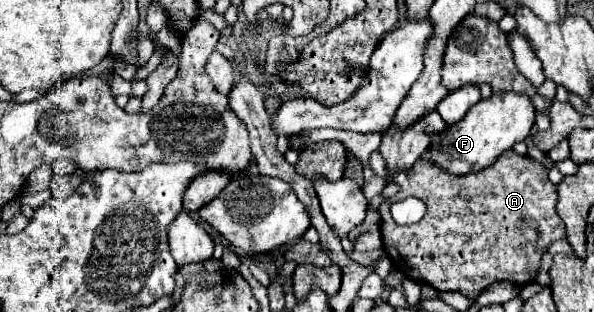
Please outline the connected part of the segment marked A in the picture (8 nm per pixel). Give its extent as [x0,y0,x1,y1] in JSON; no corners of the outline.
[378,149,566,295]

